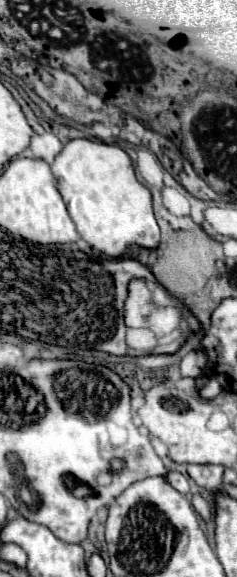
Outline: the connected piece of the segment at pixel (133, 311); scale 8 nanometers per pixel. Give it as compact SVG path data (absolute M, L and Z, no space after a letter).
M132 279L128 283L128 297L124 303L124 323L130 329L150 329L156 337L164 337L172 333L182 321L182 311L180 307L156 307L152 303L152 291L148 289L148 283L144 279Z

